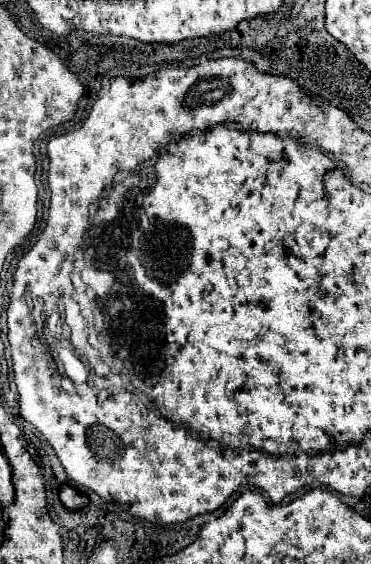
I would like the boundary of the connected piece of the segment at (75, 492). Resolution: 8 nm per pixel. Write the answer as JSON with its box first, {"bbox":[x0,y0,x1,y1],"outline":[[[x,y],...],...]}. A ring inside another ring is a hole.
{"bbox":[60,486,90,510],"outline":[[[62,486],[62,490],[60,490],[60,500],[62,500],[62,504],[64,504],[68,510],[80,510],[80,508],[84,508],[84,506],[90,504],[88,496],[86,496],[82,490],[74,488],[74,486]]]}

